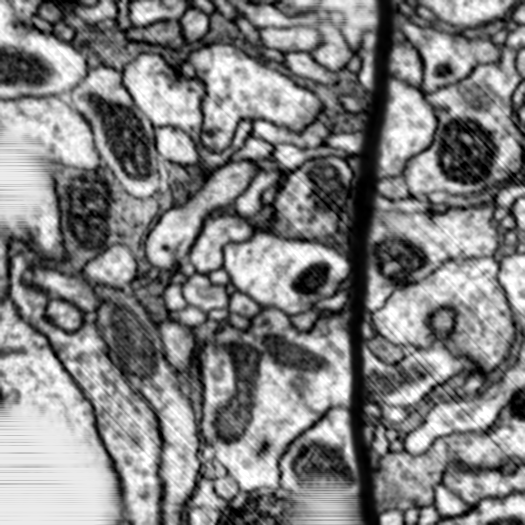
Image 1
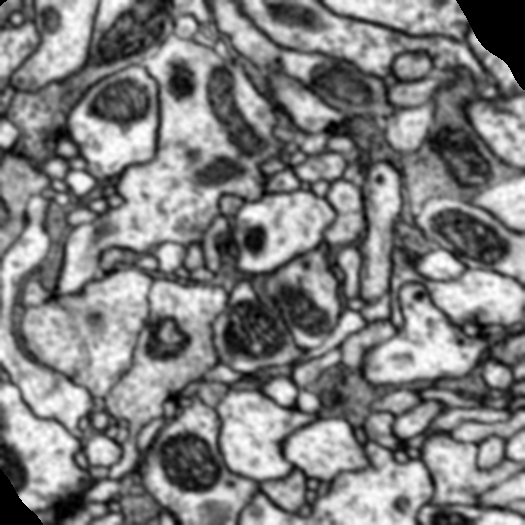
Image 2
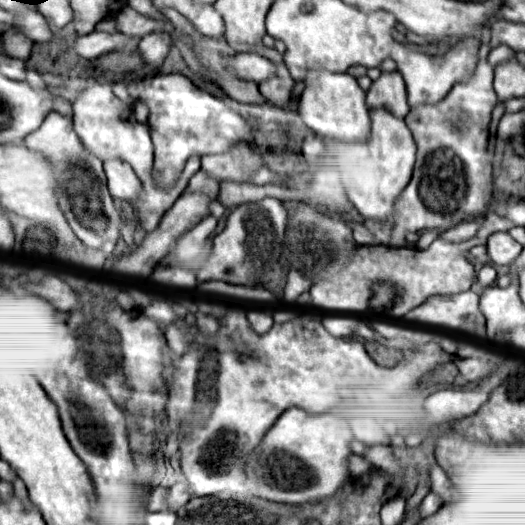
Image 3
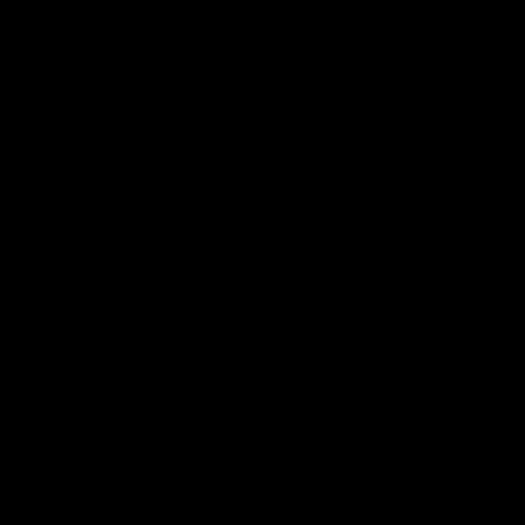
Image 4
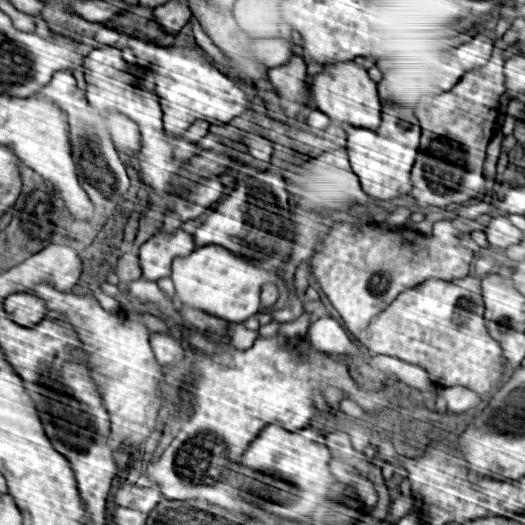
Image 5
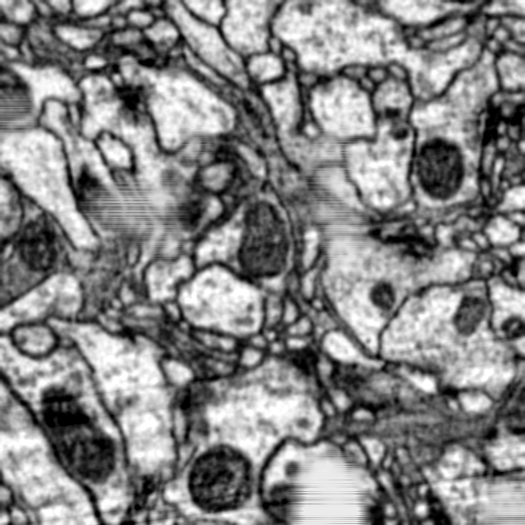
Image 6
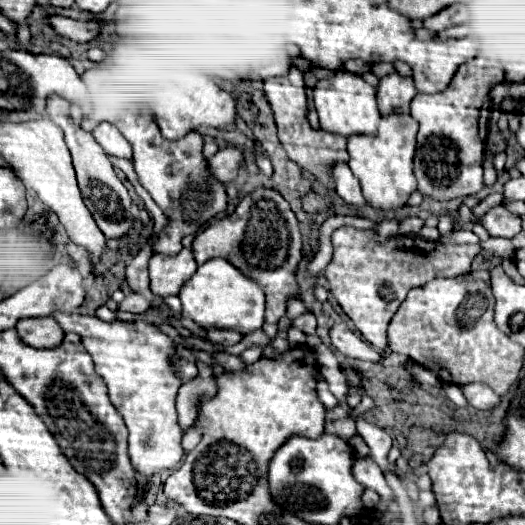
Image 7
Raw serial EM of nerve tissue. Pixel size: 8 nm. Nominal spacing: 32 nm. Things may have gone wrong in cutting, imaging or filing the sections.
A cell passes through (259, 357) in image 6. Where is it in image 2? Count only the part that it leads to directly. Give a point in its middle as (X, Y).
(228, 204)

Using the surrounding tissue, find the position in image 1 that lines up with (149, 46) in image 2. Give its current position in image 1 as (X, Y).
(265, 496)

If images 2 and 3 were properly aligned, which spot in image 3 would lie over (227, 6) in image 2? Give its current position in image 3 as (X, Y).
(137, 482)

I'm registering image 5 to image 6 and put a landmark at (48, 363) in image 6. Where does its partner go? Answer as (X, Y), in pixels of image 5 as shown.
(39, 333)

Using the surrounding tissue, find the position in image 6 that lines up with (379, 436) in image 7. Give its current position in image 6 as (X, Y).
(377, 443)

